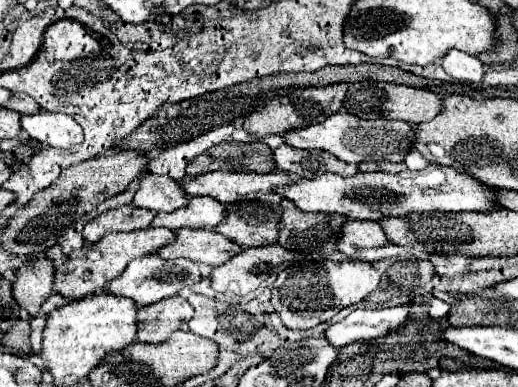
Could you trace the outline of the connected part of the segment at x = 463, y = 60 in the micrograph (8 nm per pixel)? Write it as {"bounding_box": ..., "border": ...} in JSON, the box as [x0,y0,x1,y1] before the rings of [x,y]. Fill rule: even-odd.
{"bounding_box":[440,49,486,83],"border":[[[448,49],[448,53],[440,59],[440,65],[458,83],[480,83],[486,71],[484,63],[476,55],[468,55],[458,49]]]}

